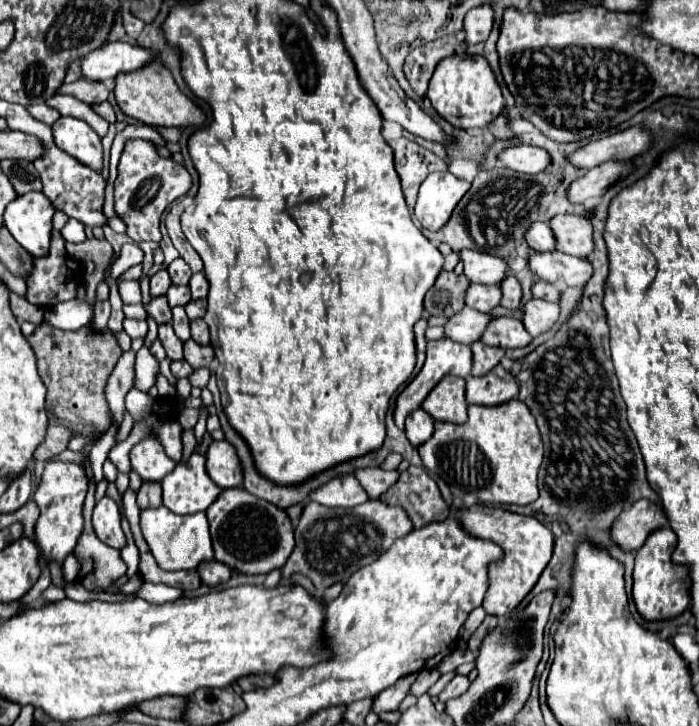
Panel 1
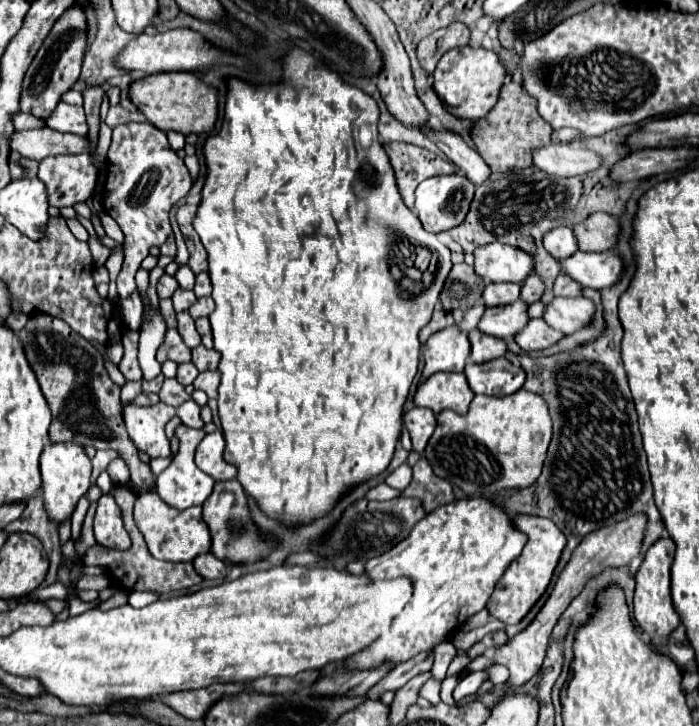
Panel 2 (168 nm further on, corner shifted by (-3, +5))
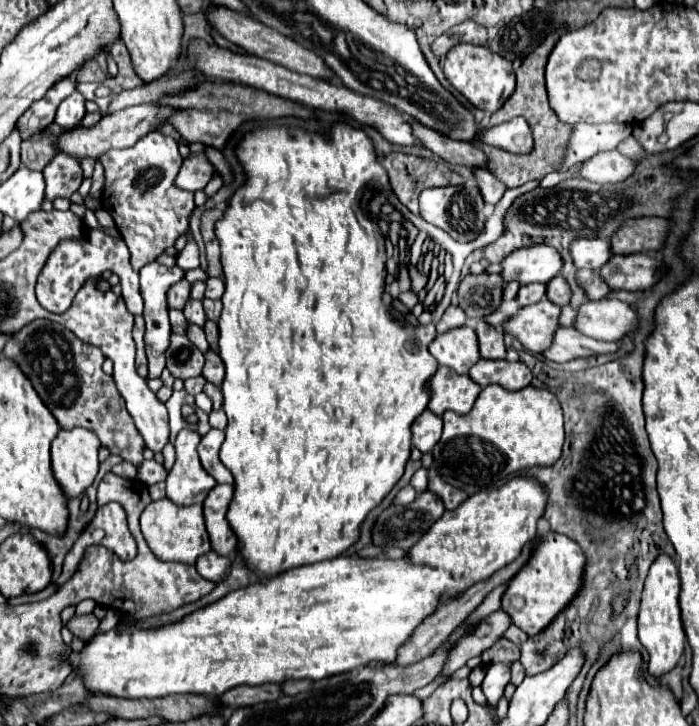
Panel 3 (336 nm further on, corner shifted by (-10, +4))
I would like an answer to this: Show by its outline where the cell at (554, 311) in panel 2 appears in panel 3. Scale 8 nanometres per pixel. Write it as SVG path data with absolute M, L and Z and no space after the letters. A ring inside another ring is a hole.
M618 299L590 301L578 309L576 329L594 339L620 341L638 327L638 313Z

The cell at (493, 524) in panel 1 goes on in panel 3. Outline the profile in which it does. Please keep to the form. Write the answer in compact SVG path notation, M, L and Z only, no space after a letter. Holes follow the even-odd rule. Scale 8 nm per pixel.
M546 533L538 539L530 561L508 583L508 589L502 597L502 609L512 617L512 623L516 627L526 631L528 635L538 635L580 593L584 583L584 569L586 569L586 555L578 547L578 543L566 539L564 535Z

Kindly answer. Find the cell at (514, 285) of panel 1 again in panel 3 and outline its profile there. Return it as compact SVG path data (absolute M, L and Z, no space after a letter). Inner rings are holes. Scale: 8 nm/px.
M556 275L550 283L548 283L548 295L546 295L552 303L558 303L560 307L570 303L572 297L572 289L568 285L568 281L562 275Z

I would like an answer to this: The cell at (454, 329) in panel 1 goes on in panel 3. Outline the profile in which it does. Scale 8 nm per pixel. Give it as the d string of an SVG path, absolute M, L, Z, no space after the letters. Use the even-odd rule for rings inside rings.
M542 299L542 303L522 307L520 313L504 325L504 329L532 353L544 353L552 345L554 333L560 327L560 311L562 309L550 299Z

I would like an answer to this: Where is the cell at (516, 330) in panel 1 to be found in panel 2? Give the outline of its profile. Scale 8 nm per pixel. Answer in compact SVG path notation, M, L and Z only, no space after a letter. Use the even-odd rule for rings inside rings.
M539 318L539 320L529 320L529 322L523 326L523 330L519 330L519 332L515 334L515 342L517 342L523 350L531 352L531 350L543 350L543 348L551 346L553 342L557 342L557 340L563 338L563 336L565 336L565 334L561 334L561 332L557 332L557 330L551 330L551 328Z

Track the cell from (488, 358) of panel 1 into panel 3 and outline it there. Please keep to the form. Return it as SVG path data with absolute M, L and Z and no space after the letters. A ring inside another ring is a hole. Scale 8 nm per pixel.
M478 321L476 323L476 335L478 335L482 359L502 359L502 357L506 357L502 333L498 333L492 325L488 325L486 321Z

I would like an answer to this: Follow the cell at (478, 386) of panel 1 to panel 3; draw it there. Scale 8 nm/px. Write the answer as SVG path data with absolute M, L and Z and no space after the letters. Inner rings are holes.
M480 359L474 367L470 367L468 375L480 387L498 383L498 385L506 387L508 391L520 391L532 383L532 371L522 361L510 363L506 359L500 359L500 361Z

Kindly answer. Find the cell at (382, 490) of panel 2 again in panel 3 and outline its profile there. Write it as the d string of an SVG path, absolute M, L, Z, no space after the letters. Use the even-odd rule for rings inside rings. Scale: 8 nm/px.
M408 485L408 487L404 487L404 489L398 491L394 503L396 503L396 505L406 505L406 503L412 503L414 499L416 499L416 491L414 491L412 485Z

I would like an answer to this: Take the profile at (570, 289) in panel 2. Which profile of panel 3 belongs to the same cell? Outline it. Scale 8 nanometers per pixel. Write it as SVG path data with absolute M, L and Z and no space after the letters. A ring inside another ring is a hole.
M580 269L578 271L578 281L584 287L584 291L590 295L590 299L594 299L594 301L608 297L610 291L612 291L606 285L606 281L596 271L590 271L590 269Z

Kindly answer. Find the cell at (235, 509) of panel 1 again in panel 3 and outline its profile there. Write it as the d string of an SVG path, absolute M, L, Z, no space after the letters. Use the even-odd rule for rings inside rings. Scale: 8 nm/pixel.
M216 485L204 499L204 521L212 549L220 555L234 555L238 539L228 527L226 509L232 501L232 485Z

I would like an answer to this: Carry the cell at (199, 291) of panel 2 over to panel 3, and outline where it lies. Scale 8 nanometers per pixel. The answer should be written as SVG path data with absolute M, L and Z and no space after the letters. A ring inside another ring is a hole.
M210 277L206 281L206 297L208 299L220 299L224 295L224 281L220 277Z

